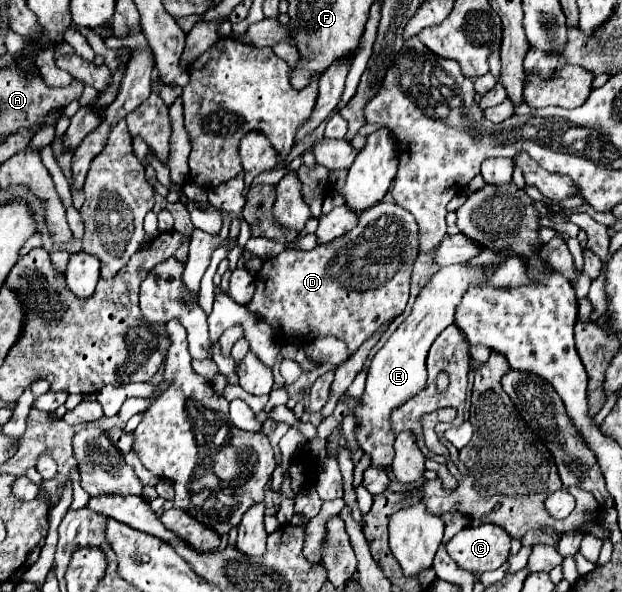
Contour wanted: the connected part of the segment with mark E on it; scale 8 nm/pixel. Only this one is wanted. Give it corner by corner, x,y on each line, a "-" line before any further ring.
511,255
509,259
505,259
501,265
489,269
491,273
487,275
485,265
469,265
469,263
457,263
457,265
447,265
441,267
431,279
429,283
419,291
419,297
415,299
413,311
411,315
395,329
395,333
389,337
389,341
375,353
371,367
369,367
369,375
367,375
367,387
365,393
361,395
361,405
357,409
357,419
359,419
359,429
357,429
357,441
363,447
365,453
371,455
371,465
373,467
381,467
381,465
391,465
393,457
395,457
395,437
393,431
389,427
389,413
397,407
403,405
403,401
407,401
409,397
413,397
413,393
421,391
425,387
425,379
427,379
427,371
425,371
425,359
427,359
427,351
433,345
433,341
437,339
437,335
455,321
455,309
461,303
461,297
467,293
469,287
493,287
493,289
517,289
523,285
531,285
533,279
529,275
529,265
525,263
525,259
521,255

